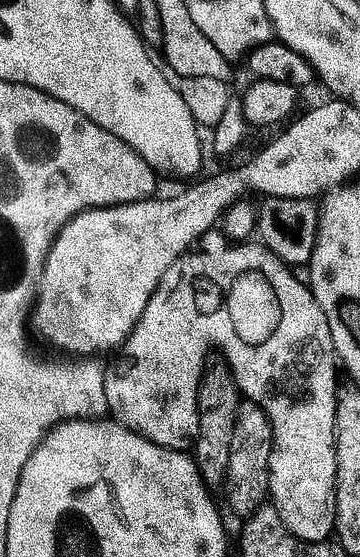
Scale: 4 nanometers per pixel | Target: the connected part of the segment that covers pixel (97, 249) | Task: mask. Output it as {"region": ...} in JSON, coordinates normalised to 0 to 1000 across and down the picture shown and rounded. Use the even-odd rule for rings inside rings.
{"region":[[[608,311],[556,332],[511,343],[500,354],[467,361],[386,361],[378,368],[319,368],[308,375],[244,375],[186,402],[144,438],[131,472],[94,524],[81,524],[64,576],[114,619],[158,630],[203,634],[208,641],[269,641],[306,627],[350,619],[375,592],[431,517],[458,487],[481,479],[511,454],[572,427],[586,409],[606,406],[639,372],[656,364],[653,318]]]}

